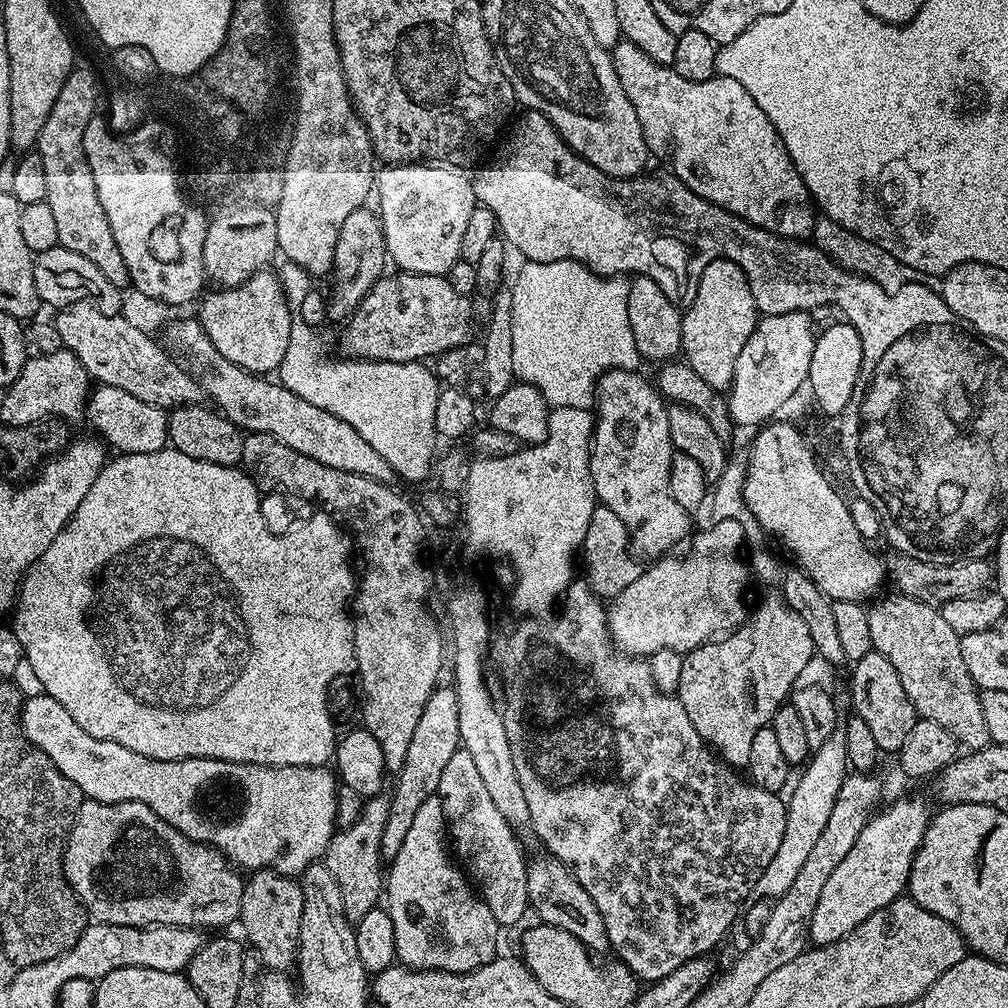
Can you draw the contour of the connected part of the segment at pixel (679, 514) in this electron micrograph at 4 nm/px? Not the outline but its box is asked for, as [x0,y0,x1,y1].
[590,369,693,558]

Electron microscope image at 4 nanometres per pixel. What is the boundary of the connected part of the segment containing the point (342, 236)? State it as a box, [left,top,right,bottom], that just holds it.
[328,207,388,321]

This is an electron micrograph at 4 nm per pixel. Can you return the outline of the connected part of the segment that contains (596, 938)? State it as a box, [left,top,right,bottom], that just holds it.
[526,854,610,954]

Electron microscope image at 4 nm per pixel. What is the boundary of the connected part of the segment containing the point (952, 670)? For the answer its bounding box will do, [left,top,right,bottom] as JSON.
[868,595,991,752]

